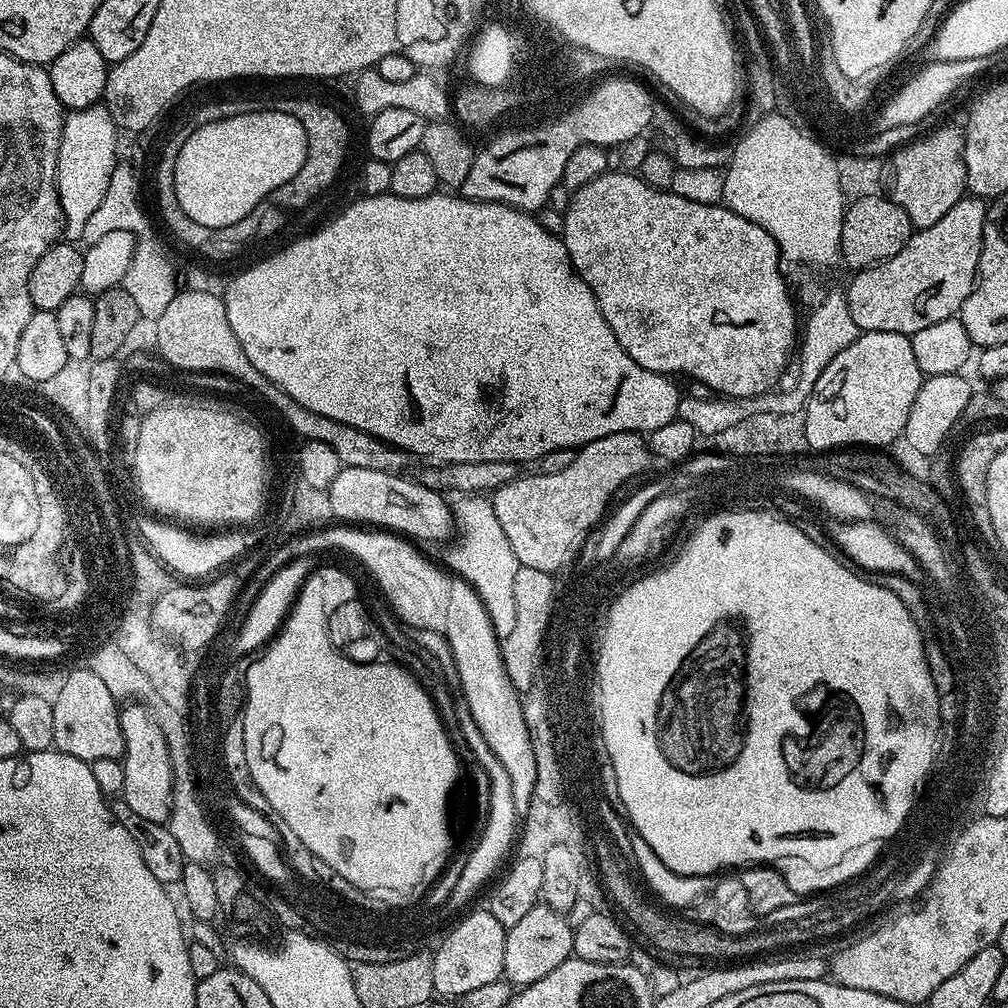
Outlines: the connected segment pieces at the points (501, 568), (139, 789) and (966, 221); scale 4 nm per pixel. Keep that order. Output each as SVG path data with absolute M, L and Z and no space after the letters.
M468 494L454 504L454 539L448 546L447 567L475 588L497 637L513 633L517 607L512 596L512 579L518 559L498 522L498 514L494 514L491 499L480 494Z
M128 702L120 708L120 725L124 735L124 755L122 763L126 770L126 786L122 793L122 803L130 806L134 814L146 818L146 822L156 822L167 811L168 806L168 761L161 743L161 731L153 724L152 713L140 702Z
M965 195L964 199L954 202L950 210L934 226L913 231L912 237L890 258L872 268L862 268L846 287L850 318L859 326L861 332L897 332L911 338L925 326L934 326L934 322L942 322L946 318L956 316L966 298L972 293L972 285L976 283L976 271L982 250L984 223L988 213L988 204L979 196Z

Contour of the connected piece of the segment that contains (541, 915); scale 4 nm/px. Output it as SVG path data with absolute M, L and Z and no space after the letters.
M541 902L534 906L512 928L504 933L506 950L504 951L504 975L513 986L527 986L538 982L538 978L546 978L554 966L562 966L564 960L573 955L572 933L573 925L568 925L569 917L562 912L556 912Z

